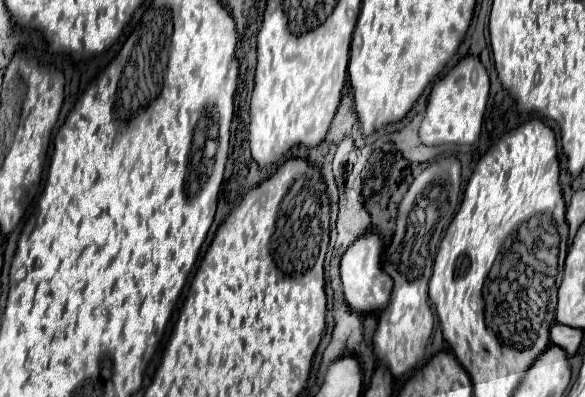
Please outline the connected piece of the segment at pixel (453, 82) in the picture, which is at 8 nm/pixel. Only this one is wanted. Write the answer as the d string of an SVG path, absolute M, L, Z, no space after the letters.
M467 55L461 59L443 79L433 85L429 95L427 111L419 127L419 139L423 145L445 145L459 143L469 145L475 143L481 135L483 115L489 99L489 73L479 61L479 57Z

